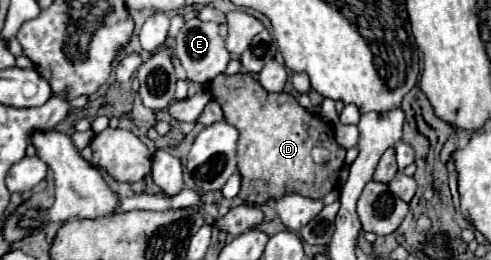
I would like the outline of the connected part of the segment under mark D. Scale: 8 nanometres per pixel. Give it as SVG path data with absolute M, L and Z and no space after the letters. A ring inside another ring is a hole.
M220 73L210 85L208 91L212 93L212 99L222 107L224 111L224 119L234 125L240 131L238 137L238 171L242 175L242 189L238 193L238 197L246 203L256 203L262 205L266 201L276 201L284 195L302 195L302 197L310 197L310 199L322 199L320 195L324 195L326 191L332 191L338 183L338 171L344 163L344 149L340 149L334 141L334 129L330 125L326 125L318 115L308 113L306 109L302 109L298 105L298 101L288 95L288 93L268 93L256 79L252 79L246 73L236 73L236 75L224 75ZM314 145L322 145L326 149L332 151L332 161L328 161L326 165L314 165L312 161L312 149ZM258 181L266 183L266 189L260 191L256 185Z

